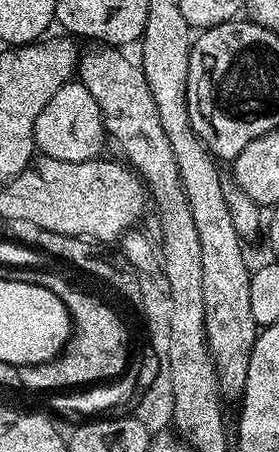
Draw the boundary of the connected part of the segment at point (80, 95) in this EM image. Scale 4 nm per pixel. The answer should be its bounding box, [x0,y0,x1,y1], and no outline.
[32,81,106,163]

